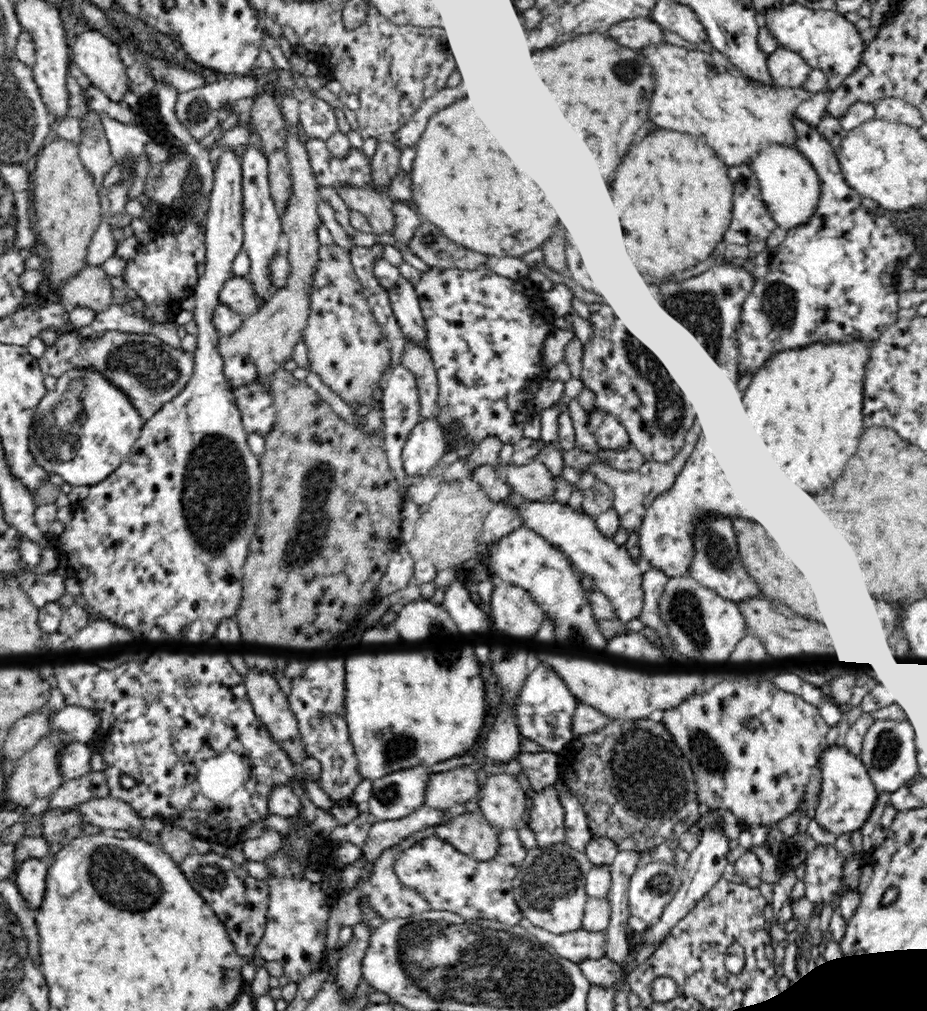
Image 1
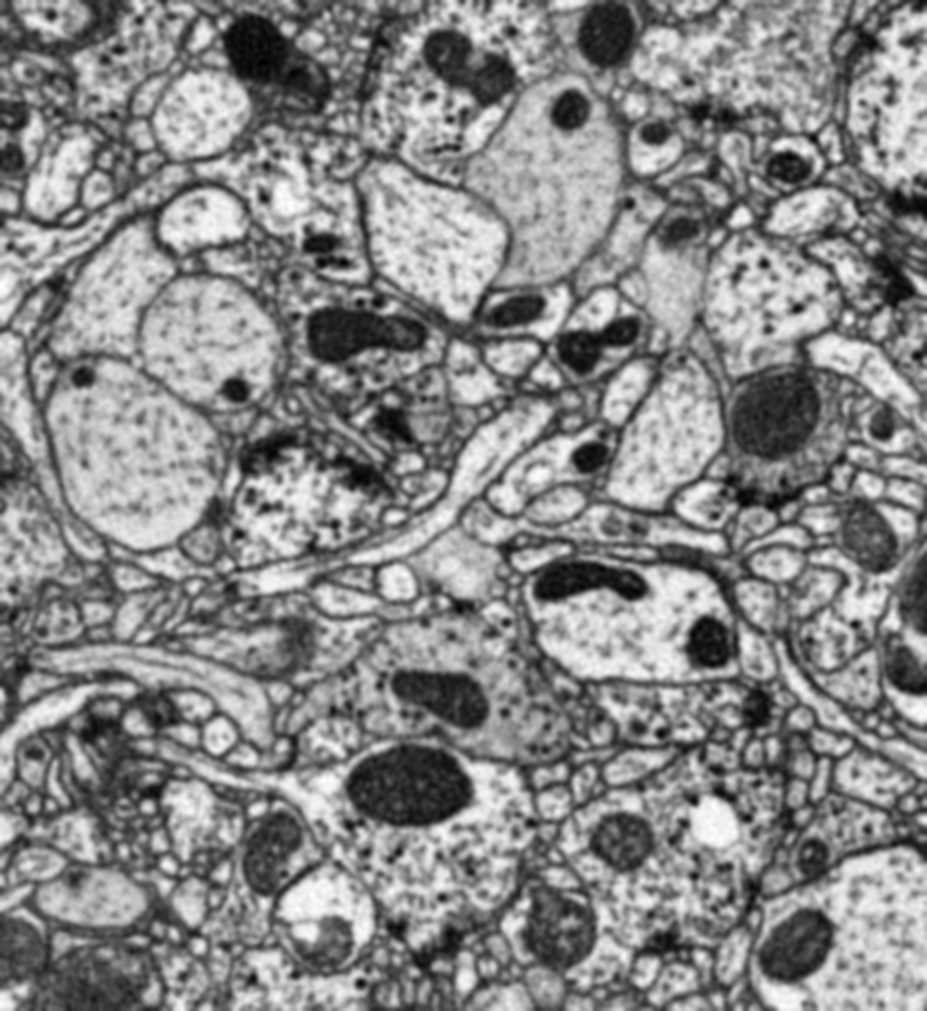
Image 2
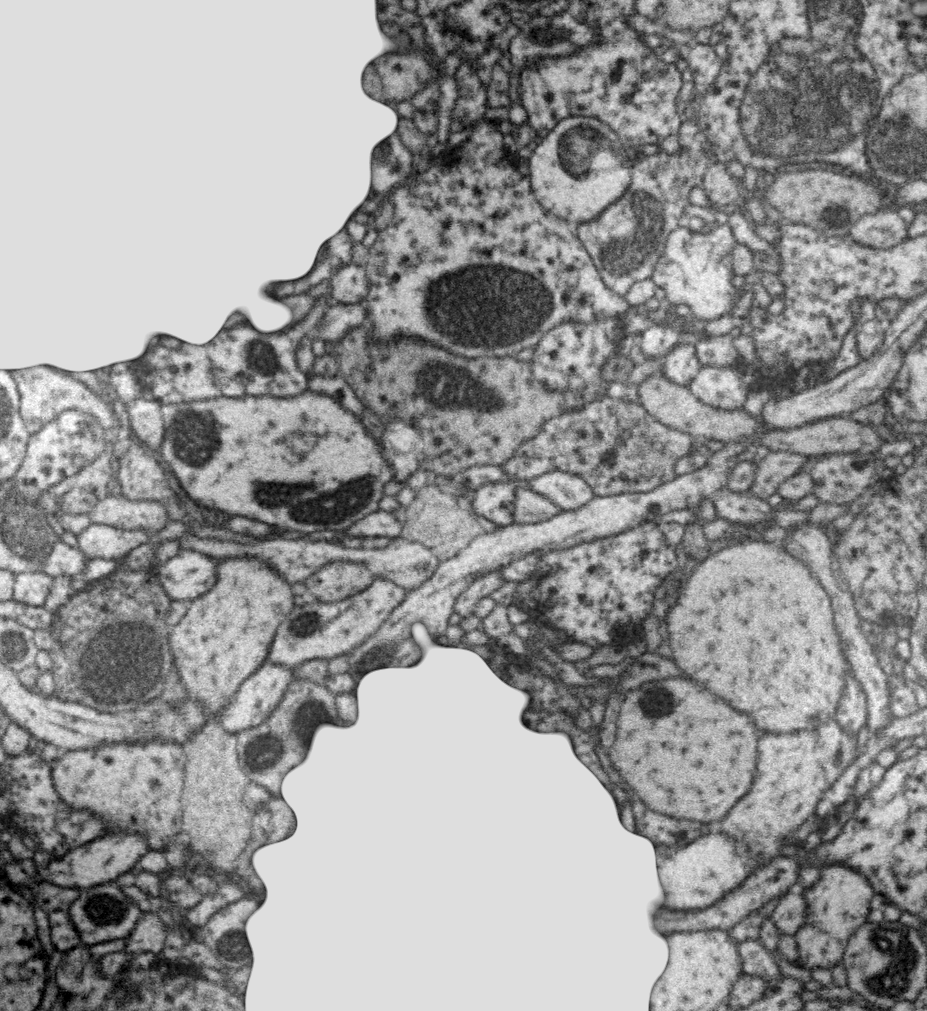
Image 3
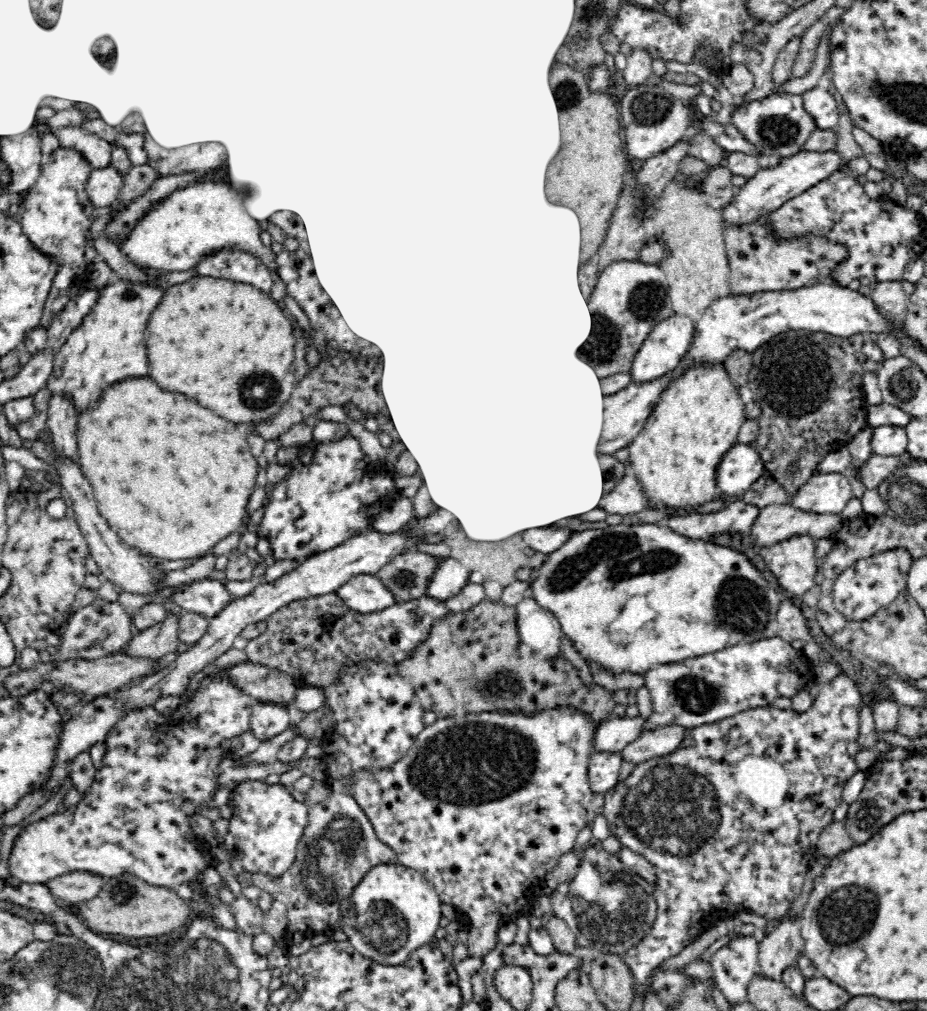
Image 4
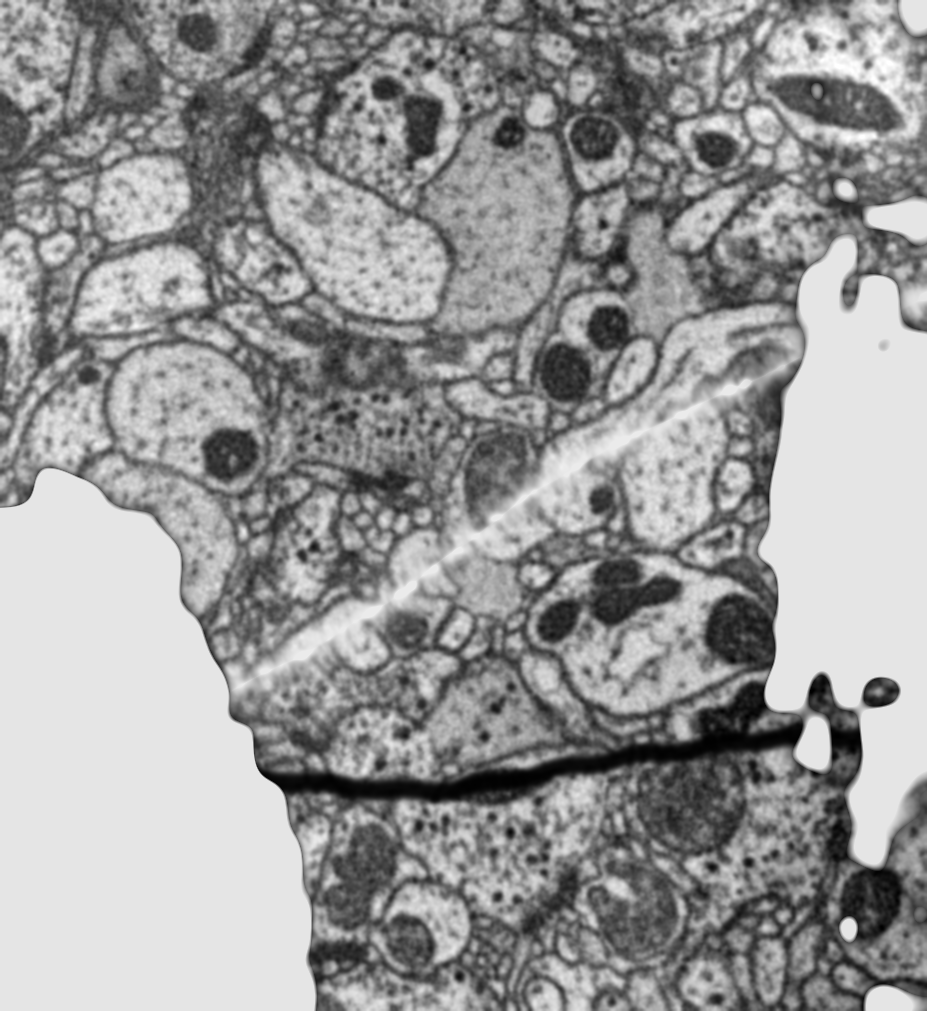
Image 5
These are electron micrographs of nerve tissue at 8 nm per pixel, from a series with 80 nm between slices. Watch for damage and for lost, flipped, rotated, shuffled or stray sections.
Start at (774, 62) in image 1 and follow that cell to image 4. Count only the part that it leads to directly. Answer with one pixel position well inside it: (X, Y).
(104, 186)

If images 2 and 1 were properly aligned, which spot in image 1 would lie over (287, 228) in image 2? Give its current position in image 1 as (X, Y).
(790, 264)

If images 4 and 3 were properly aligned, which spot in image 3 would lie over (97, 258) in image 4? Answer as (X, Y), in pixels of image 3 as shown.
(801, 850)

